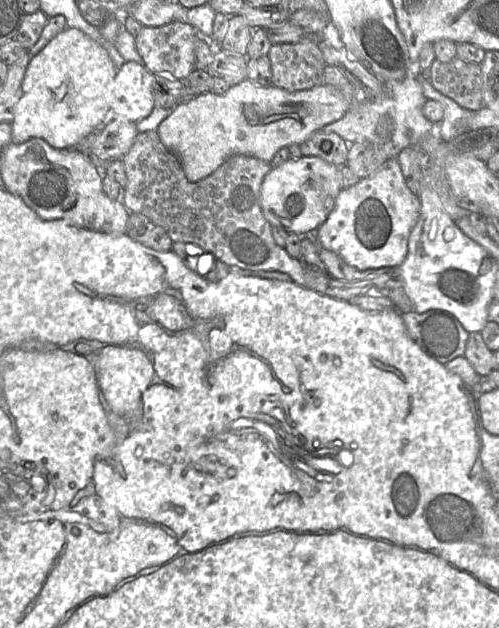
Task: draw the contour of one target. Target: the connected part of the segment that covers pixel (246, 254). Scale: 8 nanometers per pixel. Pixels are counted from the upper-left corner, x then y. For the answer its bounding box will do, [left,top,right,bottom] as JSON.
[121,131,413,313]

